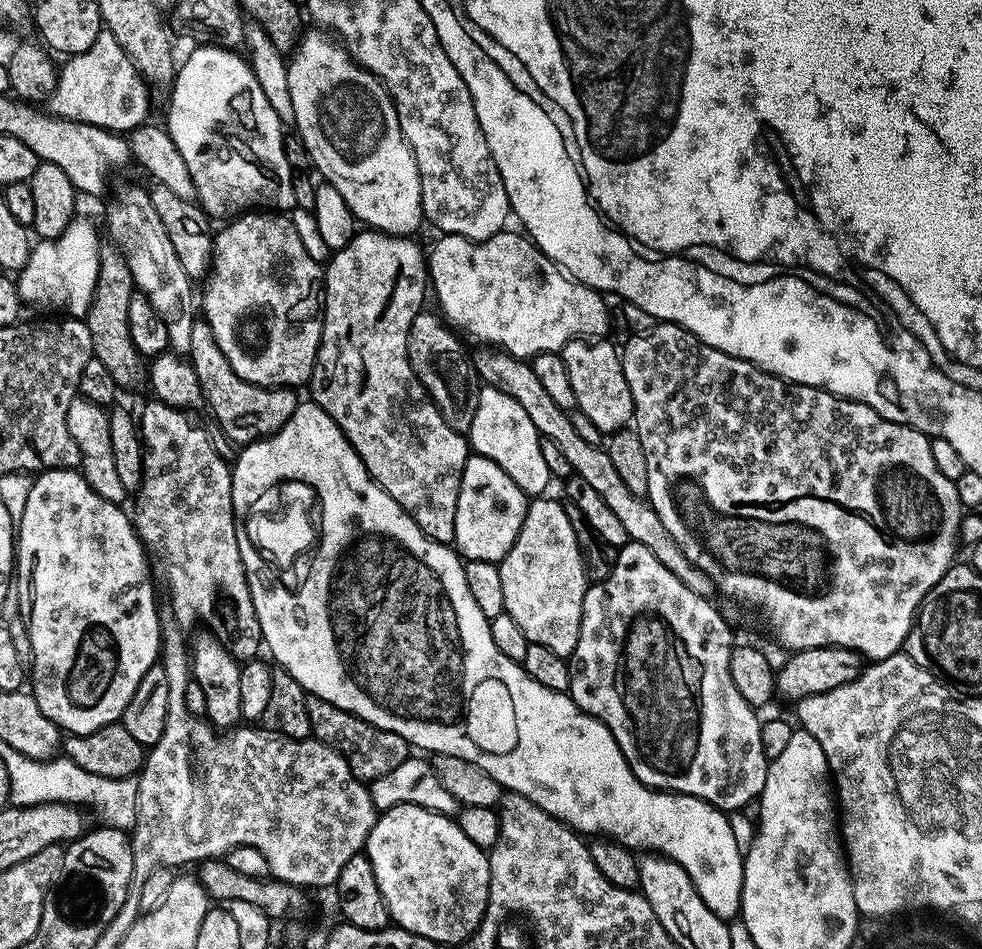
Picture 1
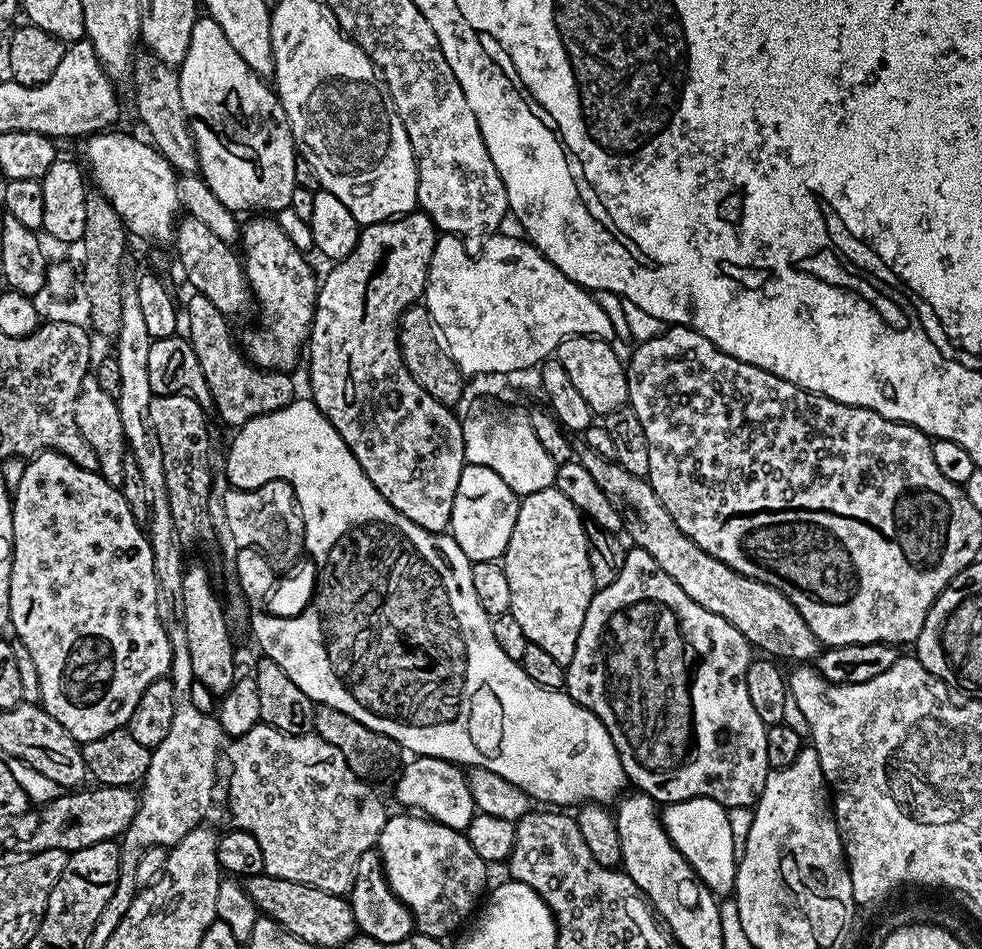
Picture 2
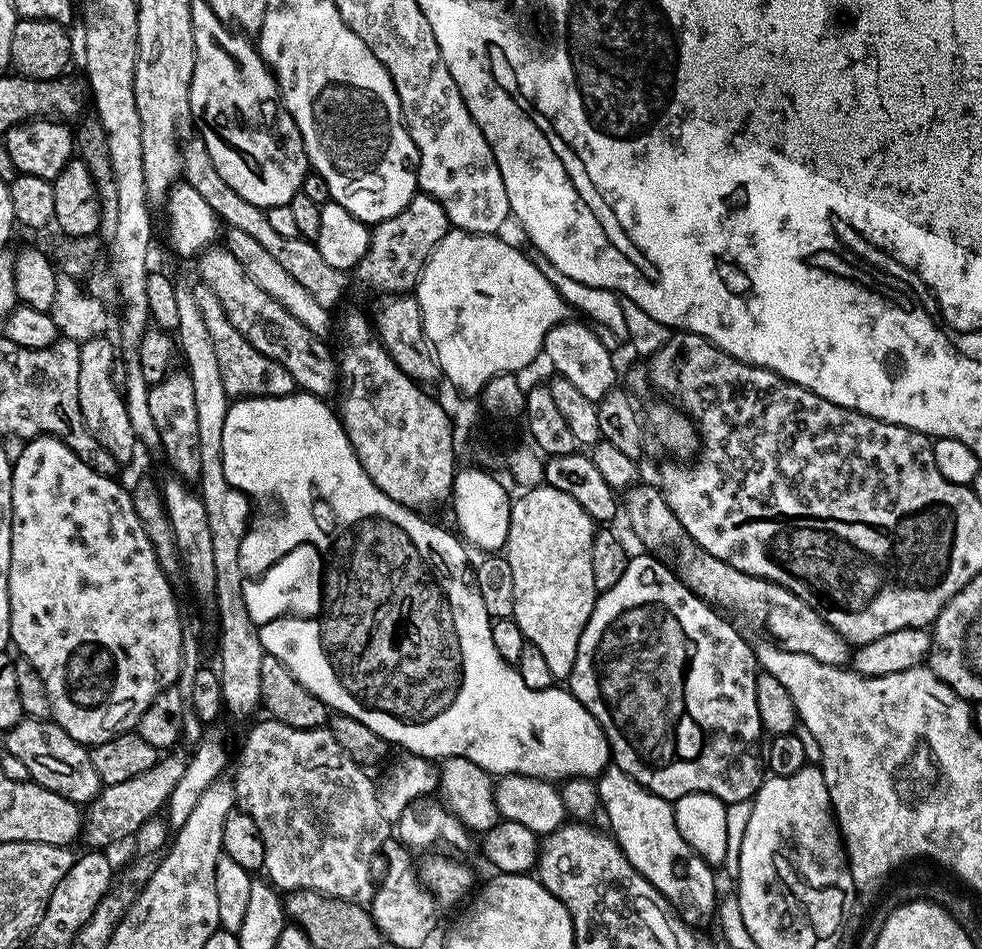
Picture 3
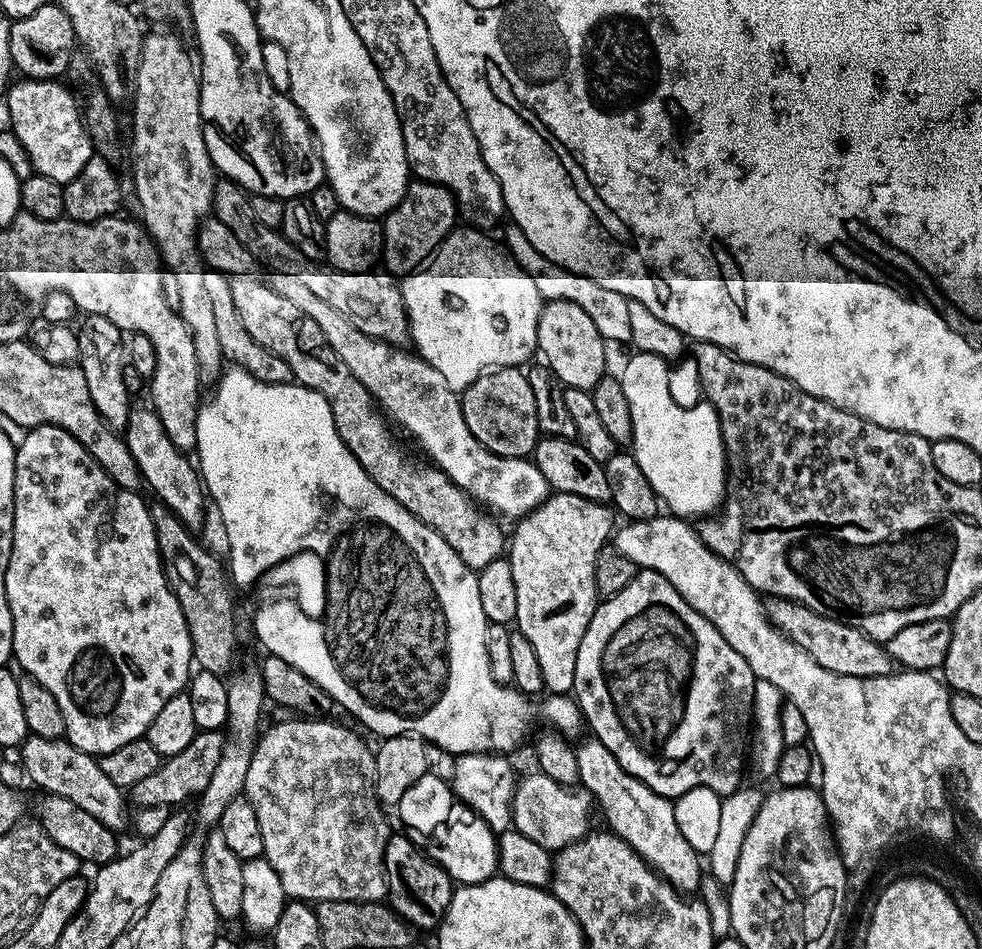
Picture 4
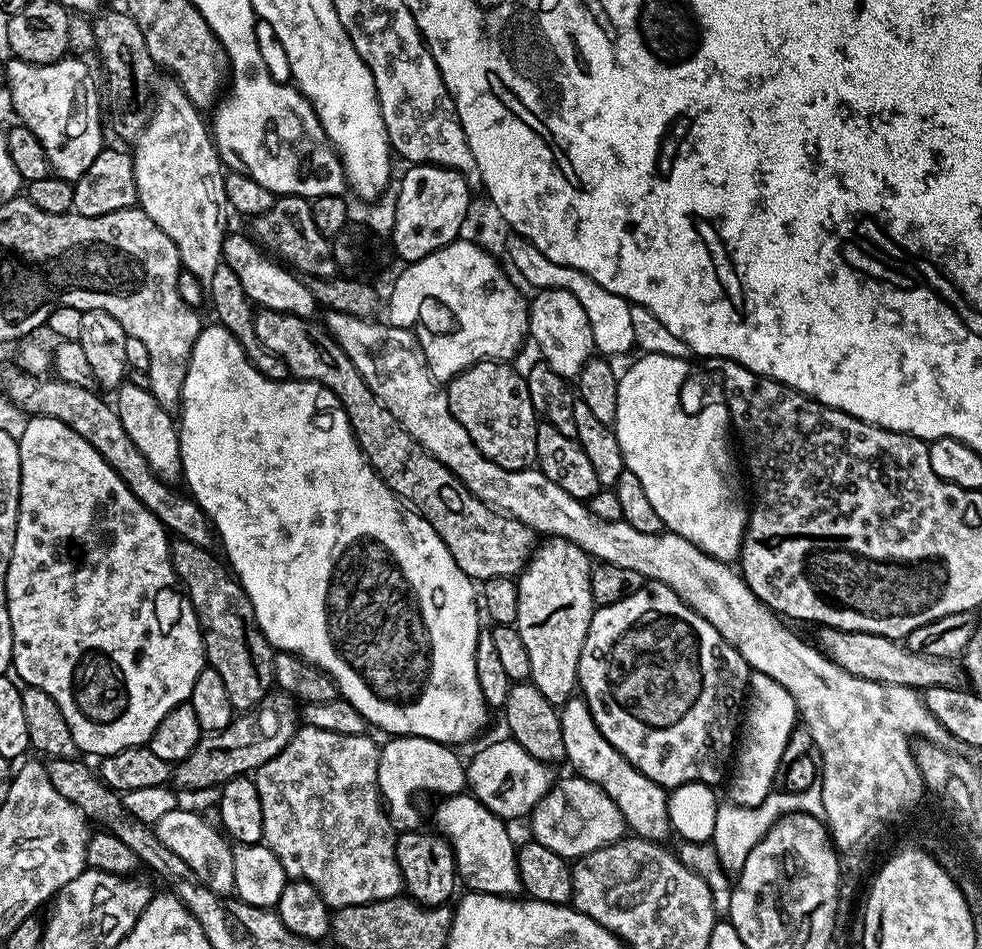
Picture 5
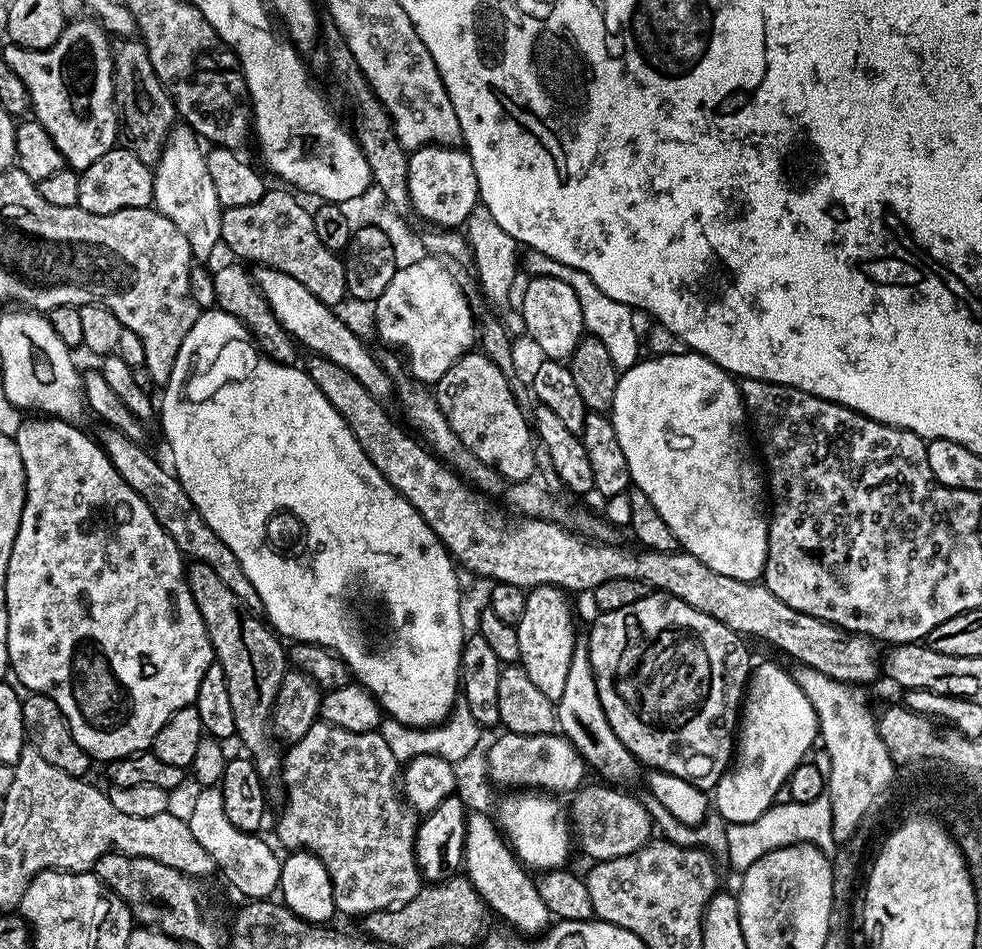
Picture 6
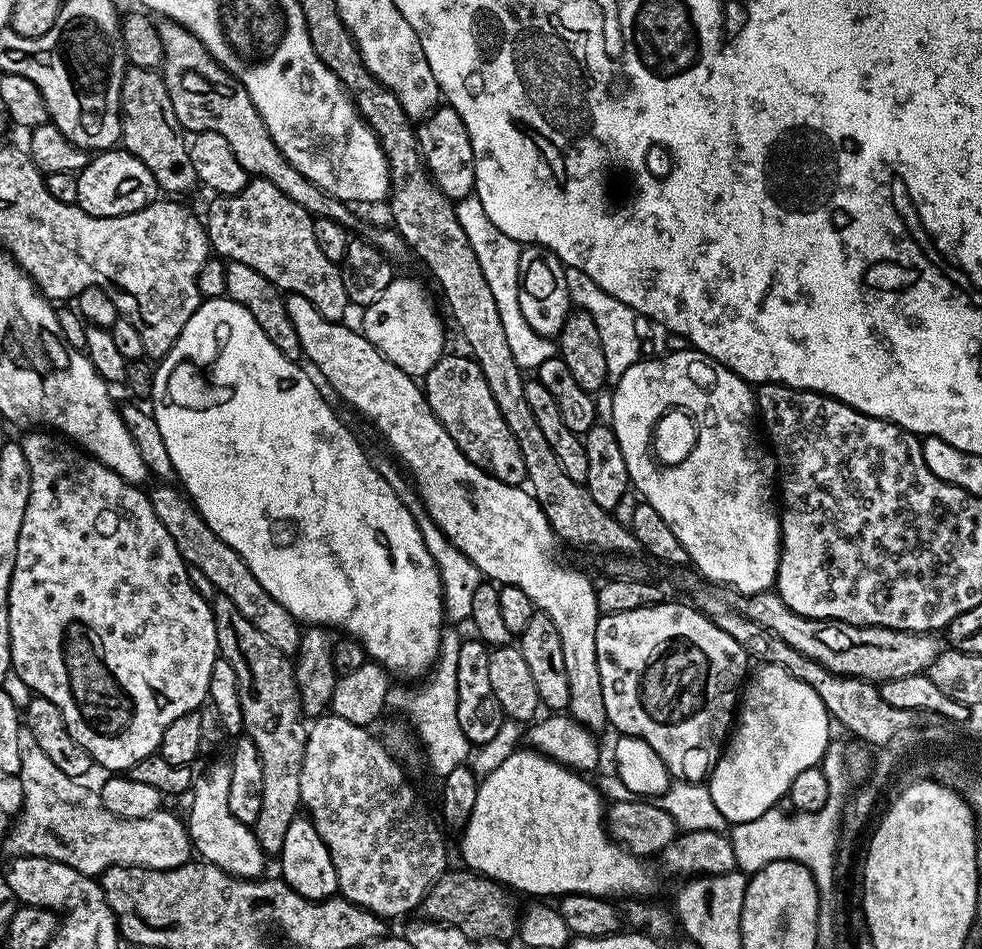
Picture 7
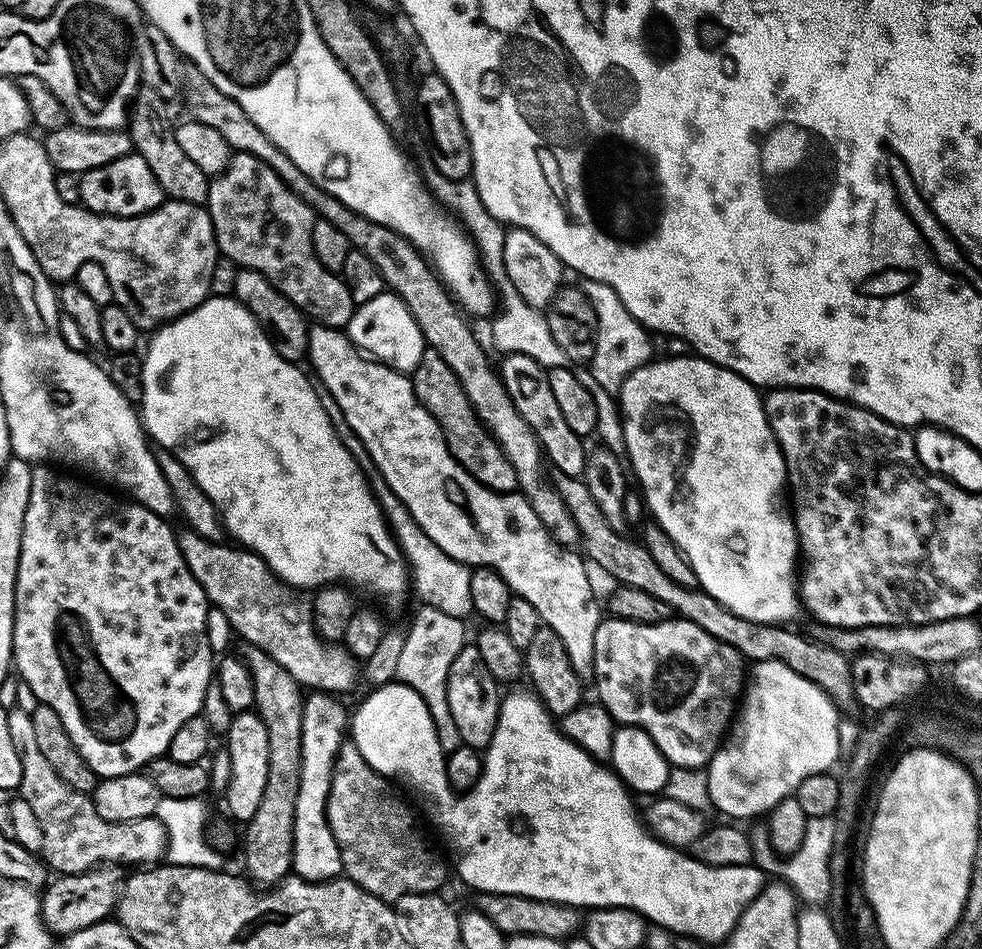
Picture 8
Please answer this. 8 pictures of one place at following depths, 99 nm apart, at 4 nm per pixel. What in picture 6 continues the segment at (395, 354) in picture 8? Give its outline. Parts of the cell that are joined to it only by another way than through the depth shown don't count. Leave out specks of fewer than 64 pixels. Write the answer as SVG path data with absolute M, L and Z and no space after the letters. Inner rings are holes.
M435 258L424 259L406 269L397 269L394 278L390 278L390 286L386 286L386 290L382 290L380 297L374 301L377 334L386 343L404 348L405 354L408 355L406 368L412 371L412 376L416 379L413 381L424 386L435 385L436 381L442 378L442 374L478 340L477 317L472 317L472 308L451 270L453 271L445 261Z

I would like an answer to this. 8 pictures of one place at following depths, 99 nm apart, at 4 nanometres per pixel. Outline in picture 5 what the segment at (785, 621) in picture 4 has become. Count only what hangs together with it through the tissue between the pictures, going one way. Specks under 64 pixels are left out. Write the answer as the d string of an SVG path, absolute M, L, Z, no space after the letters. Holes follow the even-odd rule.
M837 628L819 629L818 647L842 670L854 674L858 678L866 678L870 682L882 682L890 686L910 686L917 690L930 688L959 688L962 681L962 668L956 660L930 658L926 654L914 654L907 643L891 640L878 634L865 632L847 632Z

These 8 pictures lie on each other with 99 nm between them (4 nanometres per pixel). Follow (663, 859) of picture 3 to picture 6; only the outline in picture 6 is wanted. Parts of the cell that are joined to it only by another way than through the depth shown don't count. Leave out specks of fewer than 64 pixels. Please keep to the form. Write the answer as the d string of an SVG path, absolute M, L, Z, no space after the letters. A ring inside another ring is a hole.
M578 646L574 650L570 670L566 673L566 687L562 698L555 701L555 709L559 731L576 747L578 754L582 754L585 765L600 775L597 777L608 782L635 778L638 761L626 746L622 746L618 734L614 734L614 726L610 726L606 718L606 710L602 710L602 698L598 698L598 682L590 666L587 647Z

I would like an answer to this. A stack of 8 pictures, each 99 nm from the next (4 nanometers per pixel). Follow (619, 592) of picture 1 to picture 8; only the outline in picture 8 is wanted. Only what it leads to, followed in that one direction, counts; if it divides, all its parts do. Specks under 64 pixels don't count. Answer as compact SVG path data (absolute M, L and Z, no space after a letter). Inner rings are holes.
M604 618L601 619L598 626L598 634L594 634L594 662L596 663L594 685L596 684L596 692L600 695L597 696L599 703L603 704L604 709L612 715L617 725L629 724L635 728L646 730L646 734L650 734L650 738L654 738L654 746L658 746L658 750L668 759L669 765L698 769L703 769L708 765L717 748L721 747L722 741L733 723L734 713L737 711L738 701L741 699L742 689L746 684L746 661L743 656L738 654L738 650L726 646L726 642L718 642L718 638L706 634L706 630L702 630L702 626L694 626L694 622L689 620L673 618L657 624L639 624L629 620Z

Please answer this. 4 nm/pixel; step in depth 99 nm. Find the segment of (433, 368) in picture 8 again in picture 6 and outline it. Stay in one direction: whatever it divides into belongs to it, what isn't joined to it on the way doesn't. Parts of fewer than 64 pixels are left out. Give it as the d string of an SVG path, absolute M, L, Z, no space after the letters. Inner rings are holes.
M470 350L461 355L454 365L442 374L442 378L436 381L434 395L450 428L458 435L464 446L473 452L475 458L492 466L509 483L527 483L535 477L538 470L536 442L532 440L532 430L508 379L507 373L503 372L489 356Z

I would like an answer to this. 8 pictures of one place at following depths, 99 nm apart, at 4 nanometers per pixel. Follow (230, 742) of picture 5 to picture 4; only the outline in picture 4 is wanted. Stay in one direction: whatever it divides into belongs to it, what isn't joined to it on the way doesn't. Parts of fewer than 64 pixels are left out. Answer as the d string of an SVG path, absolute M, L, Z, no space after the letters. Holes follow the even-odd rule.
M197 731L194 742L190 742L190 746L186 746L186 750L167 757L160 763L158 770L154 770L154 774L142 778L142 782L138 782L130 789L131 803L133 800L136 808L166 806L172 810L177 806L185 805L184 802L191 796L192 799L199 798L206 790L206 786L210 786L210 778L214 778L214 770L220 761L225 739L223 731Z

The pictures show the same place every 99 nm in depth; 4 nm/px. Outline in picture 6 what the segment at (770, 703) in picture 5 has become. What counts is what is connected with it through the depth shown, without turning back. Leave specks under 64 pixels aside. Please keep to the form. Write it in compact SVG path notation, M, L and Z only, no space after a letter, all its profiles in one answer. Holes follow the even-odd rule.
M757 663L750 673L748 687L744 693L742 701L742 715L738 720L738 739L734 744L734 759L731 761L730 767L720 777L719 782L714 785L714 812L715 815L722 817L728 824L754 822L764 811L771 807L777 799L776 791L783 789L788 782L788 775L798 767L805 763L808 751L812 748L812 743L817 743L818 740L818 725L816 723L816 715L814 714L814 706L810 706L810 698L806 698L806 694L802 694L802 690L796 685L795 675L791 671L783 672L776 664L760 664Z

